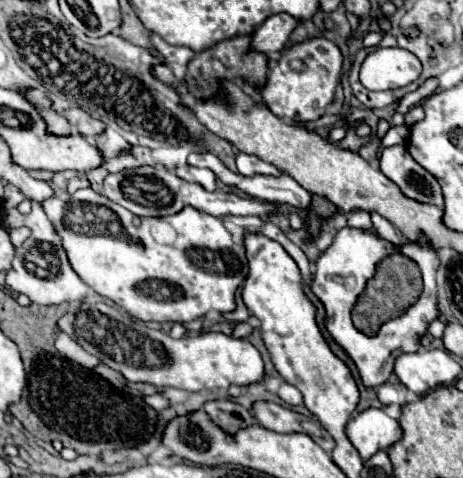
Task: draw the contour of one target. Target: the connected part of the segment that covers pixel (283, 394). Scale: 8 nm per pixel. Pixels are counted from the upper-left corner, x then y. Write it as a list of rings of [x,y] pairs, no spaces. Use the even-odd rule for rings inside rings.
[[[282,384],[280,386],[280,390],[278,390],[278,396],[286,402],[286,404],[290,404],[290,406],[296,406],[296,404],[302,404],[302,394],[298,392],[298,388],[294,388],[292,384]]]

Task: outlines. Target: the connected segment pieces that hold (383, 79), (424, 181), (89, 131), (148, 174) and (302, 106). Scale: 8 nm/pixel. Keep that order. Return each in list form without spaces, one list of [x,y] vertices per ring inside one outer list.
[[[378,48],[362,63],[359,79],[368,90],[404,88],[418,80],[422,70],[420,60],[402,48]]]
[[[404,146],[384,148],[380,170],[394,184],[398,184],[408,198],[444,208],[444,196],[438,180],[430,172],[426,172]]]
[[[72,108],[72,120],[76,122],[76,128],[78,128],[84,136],[100,134],[100,132],[106,128],[104,122],[100,122],[100,120],[96,120],[96,118],[92,118],[92,116],[88,116],[82,108]]]
[[[138,168],[138,170],[124,170],[118,174],[110,174],[104,180],[104,190],[102,194],[110,198],[112,202],[124,206],[136,216],[144,218],[158,218],[158,216],[172,216],[178,214],[184,206],[192,206],[200,212],[212,214],[212,216],[224,216],[224,214],[234,214],[234,216],[260,216],[266,218],[268,214],[274,212],[274,204],[270,202],[260,202],[260,200],[250,200],[250,198],[240,198],[232,192],[208,192],[198,184],[190,184],[176,174],[170,174],[166,170],[156,170],[156,168]]]
[[[312,38],[298,46],[286,50],[278,66],[268,74],[268,82],[258,90],[266,106],[278,118],[288,118],[292,122],[312,122],[324,116],[326,106],[334,98],[334,90],[342,70],[342,52],[340,48],[326,38]]]

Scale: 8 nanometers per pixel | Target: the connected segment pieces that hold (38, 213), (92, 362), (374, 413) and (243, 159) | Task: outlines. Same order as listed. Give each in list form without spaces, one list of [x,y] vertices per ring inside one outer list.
[[[32,202],[32,212],[30,214],[10,216],[10,222],[30,226],[32,236],[16,250],[12,268],[6,274],[6,284],[16,292],[26,294],[34,304],[42,304],[42,306],[54,306],[54,304],[62,304],[62,302],[84,300],[86,294],[88,294],[88,286],[70,268],[66,250],[62,248],[62,238],[58,236],[58,232],[54,232],[54,226],[50,224],[42,206]]]
[[[62,332],[58,338],[56,338],[56,348],[60,354],[64,354],[66,358],[78,362],[80,366],[86,366],[86,368],[96,368],[100,364],[100,360],[96,356],[90,356],[90,352],[86,352],[74,338],[66,336],[66,332]]]
[[[368,408],[348,422],[346,434],[360,458],[368,460],[378,450],[386,450],[398,442],[402,438],[402,428],[398,420],[386,416],[384,410]]]
[[[240,152],[236,156],[236,168],[244,176],[254,176],[254,174],[272,174],[272,176],[278,176],[280,174],[280,170],[276,166],[266,164],[264,160],[260,160],[256,156],[250,156],[250,154],[244,154],[244,152]]]

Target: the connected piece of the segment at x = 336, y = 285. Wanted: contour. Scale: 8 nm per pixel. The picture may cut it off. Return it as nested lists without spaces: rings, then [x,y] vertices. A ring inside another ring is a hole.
[[[350,226],[338,230],[332,244],[316,260],[312,292],[318,296],[318,300],[326,308],[326,330],[346,350],[346,354],[354,360],[364,386],[376,388],[376,386],[388,382],[390,374],[394,372],[396,358],[404,352],[416,352],[420,348],[420,338],[428,332],[428,324],[440,316],[438,290],[436,290],[438,268],[440,268],[440,258],[438,258],[438,252],[430,244],[406,242],[404,246],[396,248],[394,244],[380,238],[376,232],[362,232],[360,228],[350,228]],[[396,250],[420,264],[420,270],[424,276],[424,290],[422,290],[418,302],[402,318],[388,320],[386,324],[380,326],[376,336],[366,336],[366,334],[358,332],[352,324],[352,318],[350,318],[352,306],[356,304],[356,298],[366,288],[366,282],[374,276],[376,264],[390,252],[394,254]]]

